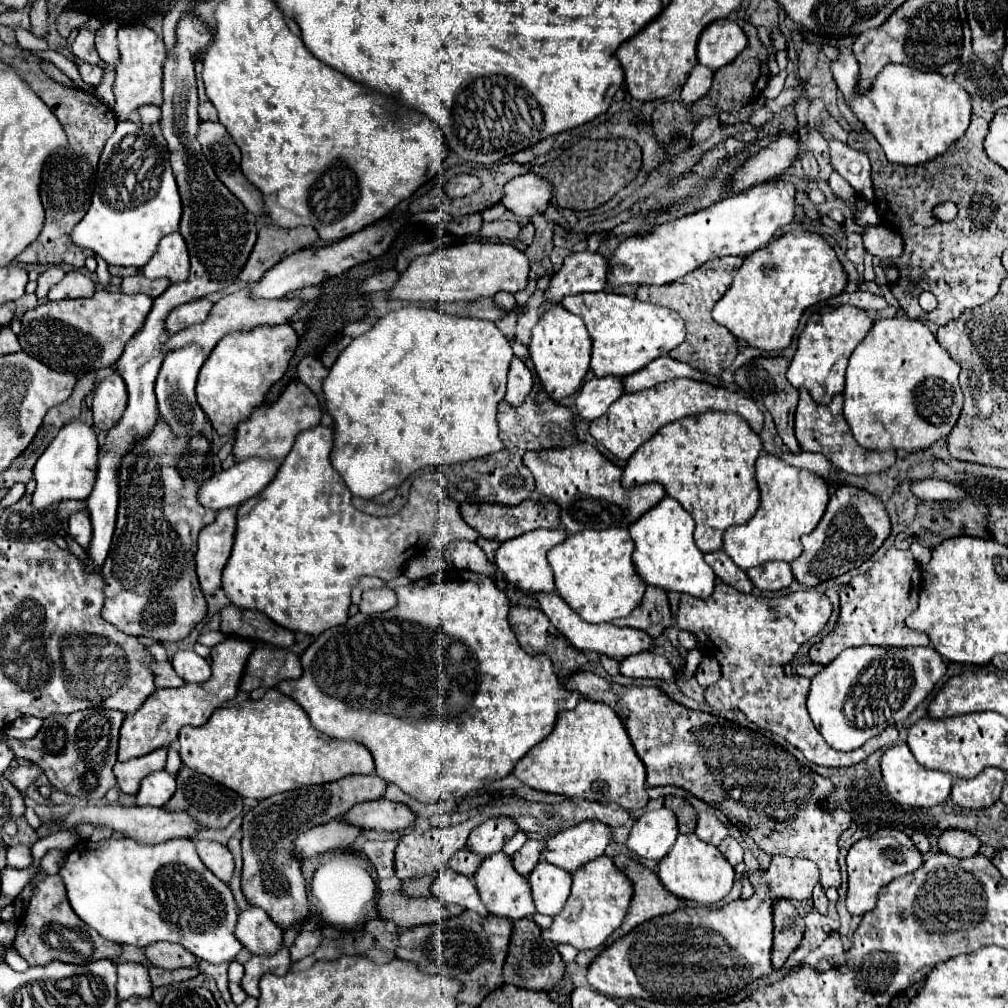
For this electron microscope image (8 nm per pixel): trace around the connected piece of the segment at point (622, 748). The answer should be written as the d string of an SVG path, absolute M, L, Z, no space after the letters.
M579 700L575 710L571 712L563 710L557 716L553 732L545 740L541 740L537 746L533 746L517 762L513 774L529 788L535 788L541 792L561 794L567 798L585 798L593 802L615 802L625 810L639 810L639 808L645 808L645 804L649 802L645 792L645 766L637 758L631 746L621 718L607 704L599 704L591 700Z

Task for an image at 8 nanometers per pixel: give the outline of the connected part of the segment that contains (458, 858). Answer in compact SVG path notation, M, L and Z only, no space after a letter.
M463 848L463 850L459 850L459 852L451 858L449 868L455 870L457 874L463 874L463 876L471 878L471 876L477 872L477 868L481 866L481 862L483 862L483 858L481 858L479 854L473 854L473 852L469 852L469 850Z

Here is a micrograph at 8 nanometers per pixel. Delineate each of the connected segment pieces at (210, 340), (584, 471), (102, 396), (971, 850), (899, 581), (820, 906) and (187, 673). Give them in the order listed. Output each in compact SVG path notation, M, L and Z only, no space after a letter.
M243 288L243 290L235 292L235 294L229 294L229 296L221 298L219 302L215 302L215 306L213 306L213 310L209 312L209 316L207 316L205 322L195 324L195 326L189 326L189 328L185 328L185 330L181 330L181 332L171 334L169 340L165 342L165 348L163 348L163 350L165 350L165 354L167 354L167 352L173 352L173 350L183 348L183 346L197 344L197 346L201 346L203 354L209 356L211 350L217 346L217 342L219 342L223 336L227 336L227 334L231 334L231 332L249 332L249 330L253 330L253 328L257 328L257 326L265 326L265 324L267 324L267 326L285 324L287 318L293 316L299 306L301 306L299 300L287 300L287 298L283 298L281 302L251 300L251 298L249 298L249 288Z
M585 442L559 450L527 452L523 464L533 472L537 492L559 504L561 522L569 534L585 528L629 528L665 496L663 486L655 482L637 488L623 488L623 470L607 460L595 446Z
M113 372L105 380L101 380L93 392L93 402L91 402L91 412L95 426L101 430L109 430L117 418L121 418L123 410L127 406L127 388L123 378Z
M945 830L939 836L939 850L955 856L959 860L975 856L979 846L981 844L977 842L977 838L973 838L973 834L965 834L961 830Z
M891 546L881 560L877 560L869 572L851 578L847 586L841 588L841 614L835 628L817 644L811 646L809 656L813 662L827 666L835 656L853 646L929 646L929 638L921 632L913 632L905 626L905 618L917 610L921 586L921 568L915 562L911 550L899 550Z
M817 884L815 886L815 890L813 890L813 906L825 916L827 914L827 906L829 906L829 902L827 902L827 896L825 896L825 892L823 892L823 888Z
M193 650L187 652L177 652L173 656L173 668L175 672L185 680L185 682L205 682L211 676L211 666L205 658L195 654Z

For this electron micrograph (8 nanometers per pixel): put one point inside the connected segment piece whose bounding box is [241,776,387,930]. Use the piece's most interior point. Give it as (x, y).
(272, 880)

